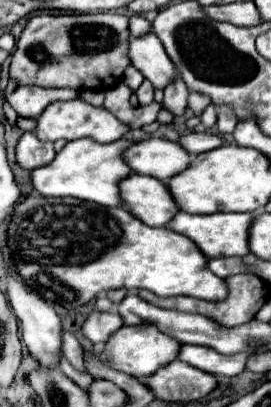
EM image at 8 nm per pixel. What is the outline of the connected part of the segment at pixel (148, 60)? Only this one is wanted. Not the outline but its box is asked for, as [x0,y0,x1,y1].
[130,33,178,89]

